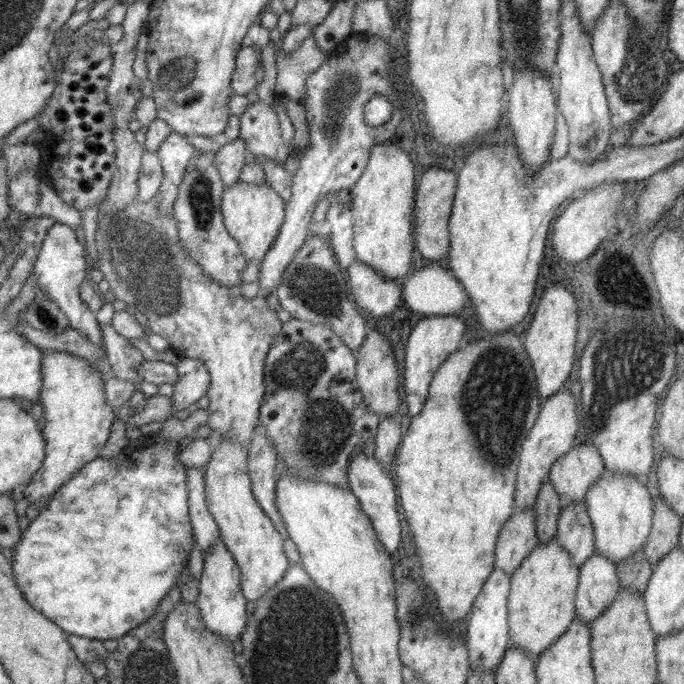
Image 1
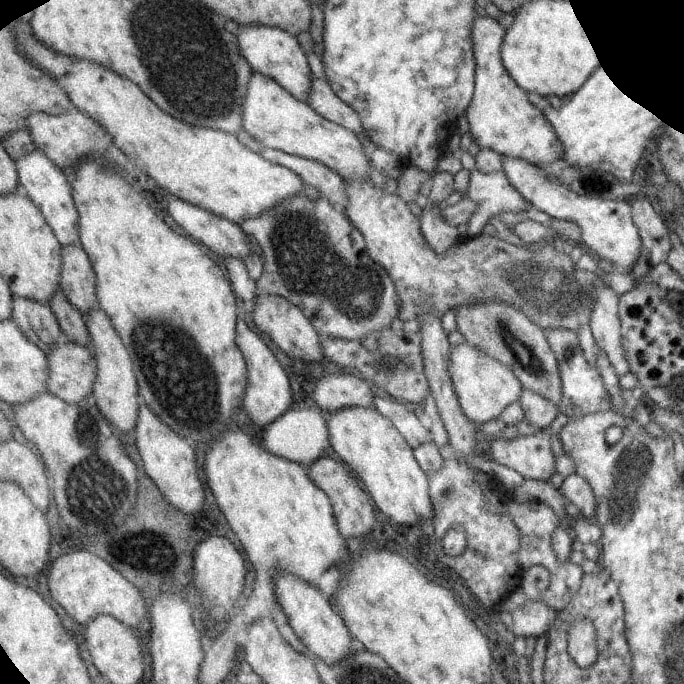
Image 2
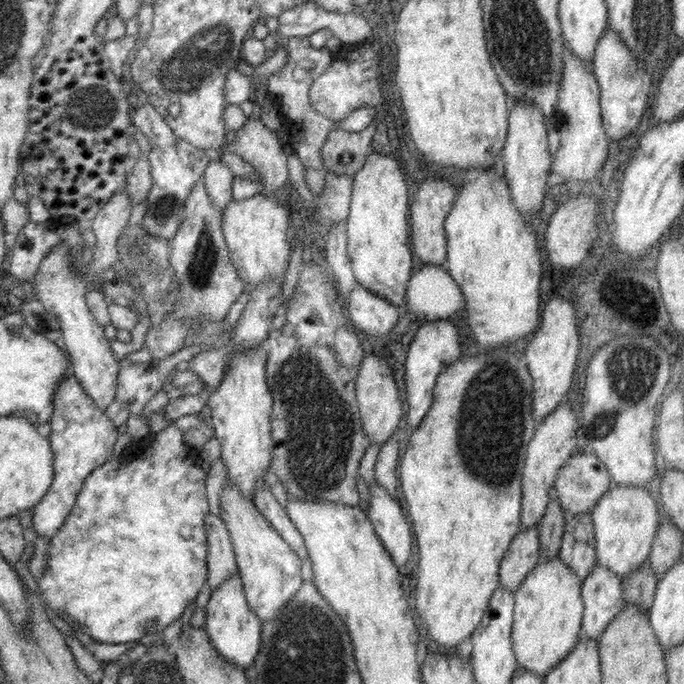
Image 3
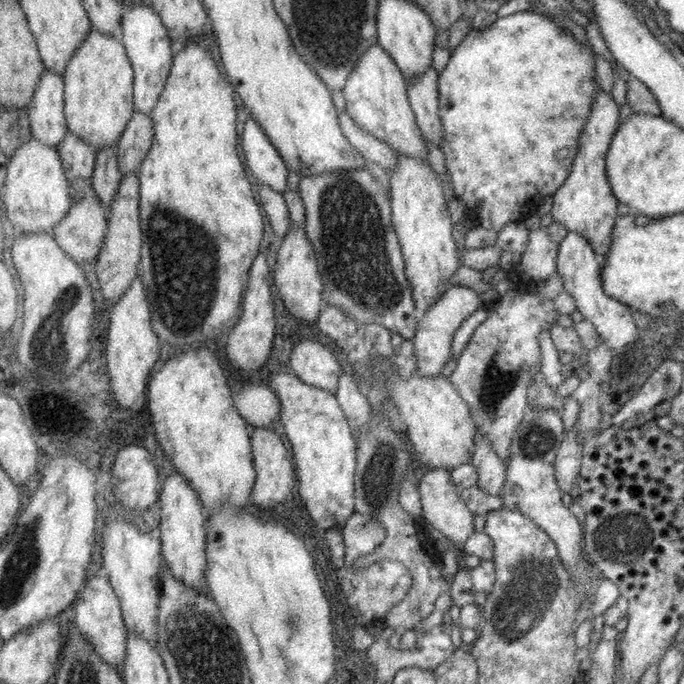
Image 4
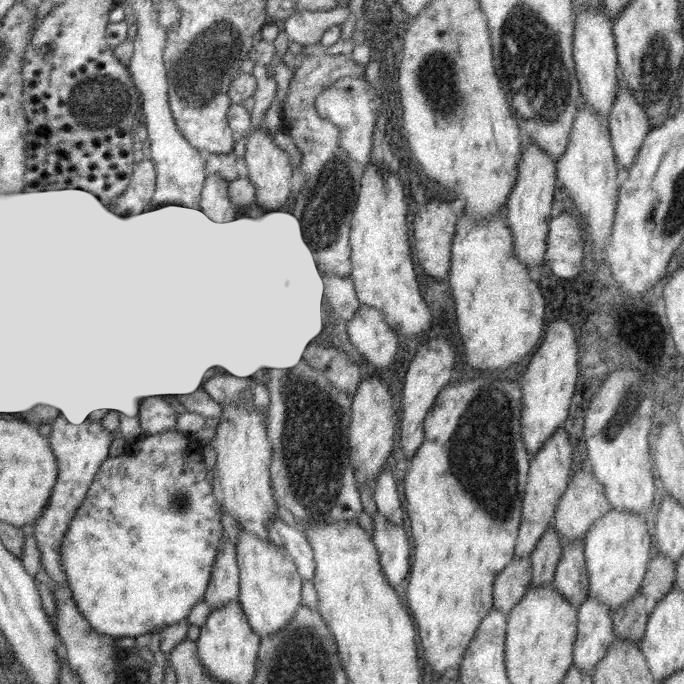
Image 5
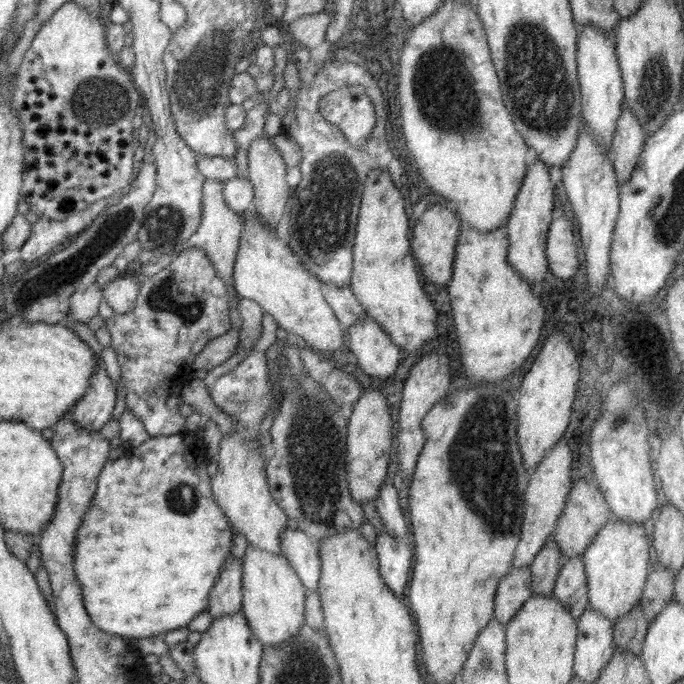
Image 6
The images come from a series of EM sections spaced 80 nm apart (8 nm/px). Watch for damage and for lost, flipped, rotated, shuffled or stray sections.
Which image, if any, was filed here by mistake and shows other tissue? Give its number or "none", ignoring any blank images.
none

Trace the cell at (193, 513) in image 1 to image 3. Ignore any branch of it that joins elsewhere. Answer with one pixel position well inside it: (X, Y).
(221, 565)

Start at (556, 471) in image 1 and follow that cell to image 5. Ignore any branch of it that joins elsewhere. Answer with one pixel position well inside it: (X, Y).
(583, 501)

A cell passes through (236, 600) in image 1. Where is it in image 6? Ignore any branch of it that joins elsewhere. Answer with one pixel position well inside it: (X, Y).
(227, 658)

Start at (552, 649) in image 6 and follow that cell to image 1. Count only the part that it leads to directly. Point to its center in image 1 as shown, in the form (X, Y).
(541, 596)

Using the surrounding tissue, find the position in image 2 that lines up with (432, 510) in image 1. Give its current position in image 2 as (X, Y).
(169, 262)

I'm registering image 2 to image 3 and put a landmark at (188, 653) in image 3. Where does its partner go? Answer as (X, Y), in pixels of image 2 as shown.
(287, 0)

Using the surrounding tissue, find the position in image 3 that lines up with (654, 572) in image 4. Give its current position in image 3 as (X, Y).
(67, 69)

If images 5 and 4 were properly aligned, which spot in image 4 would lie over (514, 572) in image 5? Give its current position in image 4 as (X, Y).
(133, 145)

